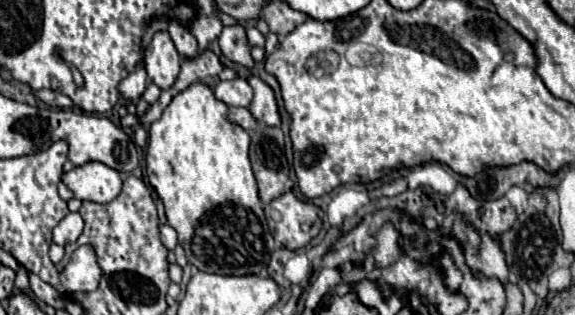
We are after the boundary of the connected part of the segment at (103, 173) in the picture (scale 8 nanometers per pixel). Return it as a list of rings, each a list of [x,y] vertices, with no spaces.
[[[87,162],[83,166],[75,166],[63,172],[63,182],[69,190],[73,190],[75,198],[89,200],[89,202],[111,202],[121,190],[121,176],[117,170],[101,164],[101,162]]]

